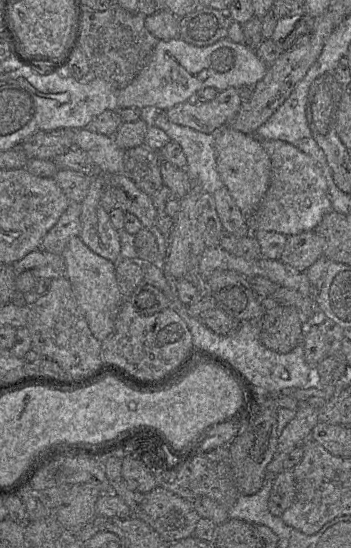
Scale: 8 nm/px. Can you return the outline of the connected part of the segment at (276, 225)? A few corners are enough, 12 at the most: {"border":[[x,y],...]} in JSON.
{"border":[[260,140],[271,161],[250,233],[314,230],[332,210],[312,157]]}

